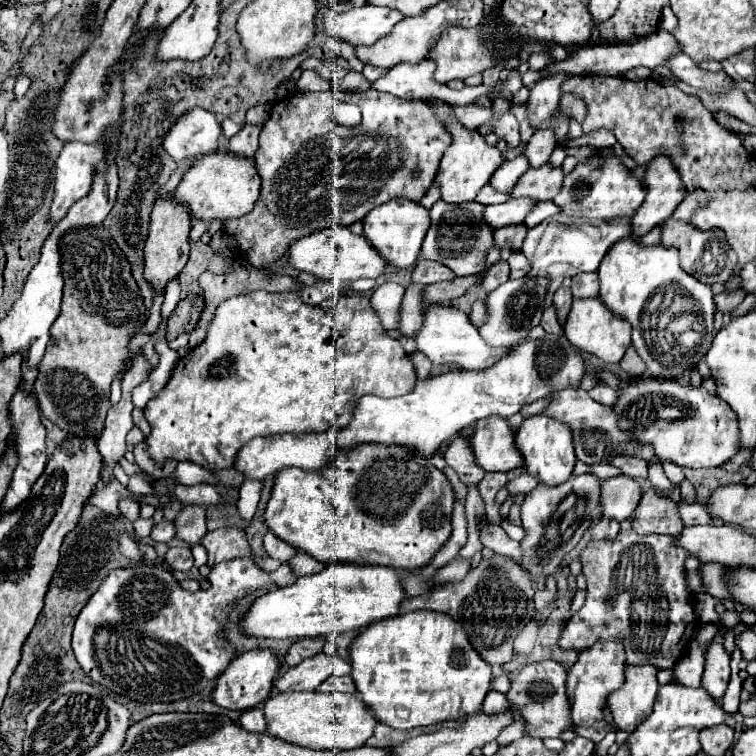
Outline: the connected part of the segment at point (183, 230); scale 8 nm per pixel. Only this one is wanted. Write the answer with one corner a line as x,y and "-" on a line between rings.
173,197
159,199
151,211
149,223
149,237
145,241
145,279
157,293
165,293
169,281
179,277
181,269
189,259
189,229
191,219
183,205
175,203

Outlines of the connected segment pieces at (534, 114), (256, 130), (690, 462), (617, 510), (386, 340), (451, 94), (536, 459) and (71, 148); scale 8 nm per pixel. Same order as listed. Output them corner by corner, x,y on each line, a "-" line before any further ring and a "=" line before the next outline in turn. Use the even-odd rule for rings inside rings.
559,73
547,79
541,79
539,83
533,85
531,95
527,99
527,119
531,129
539,129
543,127
543,123
555,113
559,99
561,99
561,85
569,75
=
245,125
237,135
229,139
227,151
239,157
253,157
259,147
259,133
261,133
261,127
=
641,375
635,381
631,381
625,389
617,391
613,411
615,415
619,415
619,427
623,427
623,431
631,431
639,445
651,445
655,451
655,459
659,463
671,461
679,467
693,467
693,469
719,467
739,451
737,415
723,399
707,393
703,387
695,389
691,385
679,385
677,379
655,379
649,375
-
659,393
673,397
675,401
681,401
685,417
677,421
647,417
645,397
=
627,475
609,477
601,483
601,507
607,519
617,523
631,519
639,505
639,483
=
253,291
247,295
237,295
231,297
227,301
223,301
217,307
215,319
209,325
209,335
207,339
197,345
195,349
191,349
185,357
177,359
175,369
171,373
171,379
167,381
167,385
147,403
147,407
143,409
149,425
151,425
151,433
147,435
145,443
149,447
149,455
155,459
155,463
163,463
167,459
173,461
191,461
197,463
205,469
229,469
235,465
235,455
239,453
239,449
251,441
253,437
259,435
275,435
275,433
323,433
331,427
345,427
351,421
351,409
355,407
357,399
363,395
381,395
381,397
399,397
409,393
417,383
415,377
415,369
407,357
407,353
403,351
401,343
397,339
391,339
387,335
383,335
383,325
377,317
377,313
371,309
369,305
369,297
353,297
353,295
343,295
337,299
337,305
333,309
321,309
321,307
313,307
301,301
301,297
293,291
289,293
267,293
267,291
=
423,59
417,65
399,63
397,67
391,67
387,75
379,77
371,83
371,89
391,93
399,99
439,99
449,105
469,105
477,99
481,99
489,87
477,85
477,87
465,87
461,91
453,91
447,85
433,81
435,63
=
533,415
529,419
523,421
523,425
519,427
517,435
515,435
515,447
519,449
521,457
523,457
523,469
539,479
539,483
555,487
565,483
575,467
575,451
573,451
573,437
571,431
555,421
555,419
547,419
547,415
=
67,143
61,151
61,155
57,157
55,161
55,195
53,195
53,203
51,203
51,209
49,209
49,223
55,225
59,223
69,207
85,197
91,189
91,179
93,179
93,173
99,171
99,169
107,169
107,163
105,163
105,155
107,155
107,149
101,145
101,143
91,143
91,145
85,145
85,143

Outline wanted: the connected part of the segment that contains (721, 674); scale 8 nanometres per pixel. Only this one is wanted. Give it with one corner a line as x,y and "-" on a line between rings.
715,637
713,643
709,645
707,661
705,661
705,671
701,677
701,687
711,693
713,699
721,701
727,689
731,677
731,667
729,667
729,655
723,649
723,639

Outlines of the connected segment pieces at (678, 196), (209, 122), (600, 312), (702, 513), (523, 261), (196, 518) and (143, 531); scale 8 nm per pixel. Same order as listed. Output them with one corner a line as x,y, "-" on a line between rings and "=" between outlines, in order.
655,157
647,165
643,183
647,183
647,199
631,217
631,235
635,235
635,239
641,239
661,221
669,219
685,197
679,173
667,157
=
197,107
171,127
171,131
165,135
163,147
175,161
203,157
217,151
221,135
223,131
217,115
=
599,297
593,299
573,299
571,313
565,321
565,337
571,345
575,345
579,351
599,357
603,363
619,363
631,345
631,325
623,321
617,315
611,315
611,311
601,303
=
679,501
677,503
679,507
679,517
683,521
683,525
707,525
707,523
713,523
707,509
699,503
685,503
685,501
=
511,253
507,263
511,265
511,275
517,275
517,277
527,275
527,271
531,269
531,263
523,253
=
185,505
185,509
175,519
175,537
193,545
201,545
203,535
207,533
205,527
205,511
197,505
=
137,519
133,523
133,533
135,533
135,541
141,541
145,539
153,529
153,521
151,519

